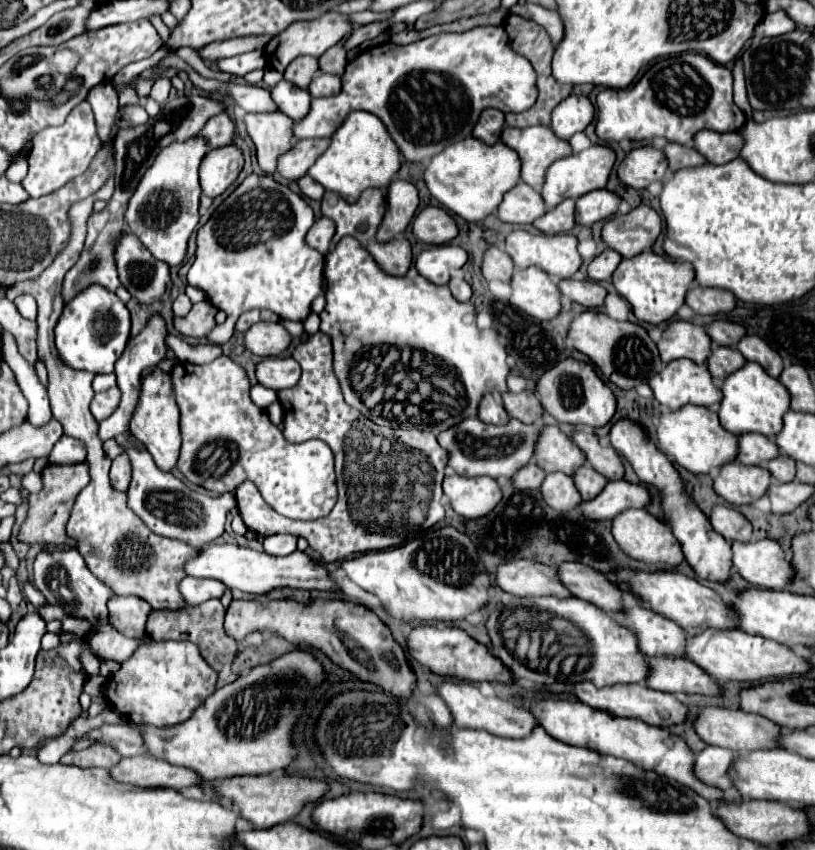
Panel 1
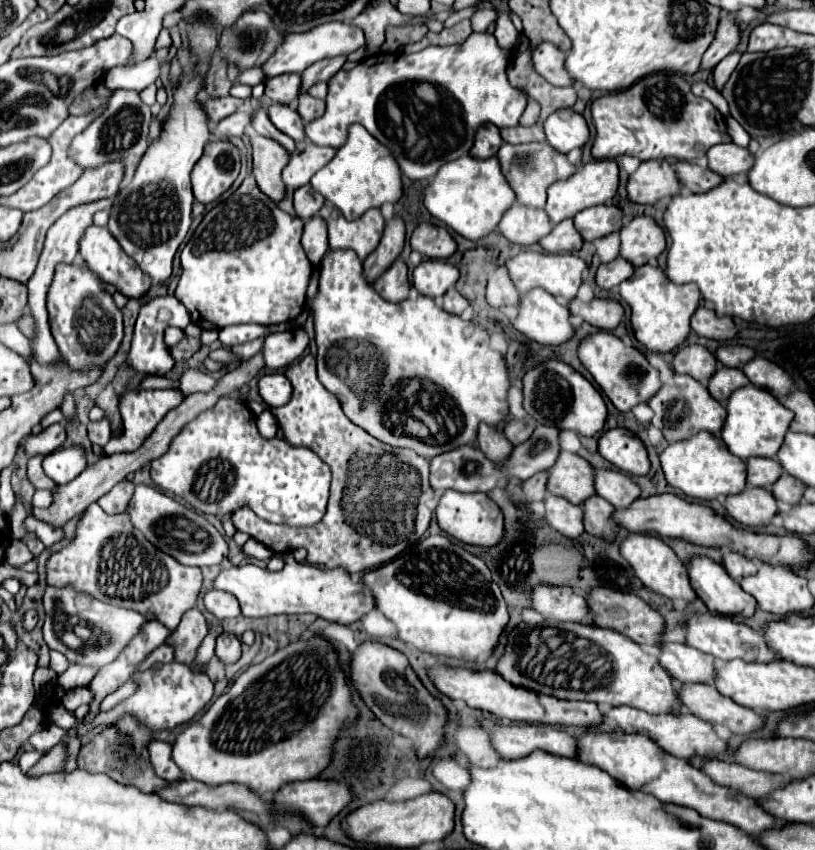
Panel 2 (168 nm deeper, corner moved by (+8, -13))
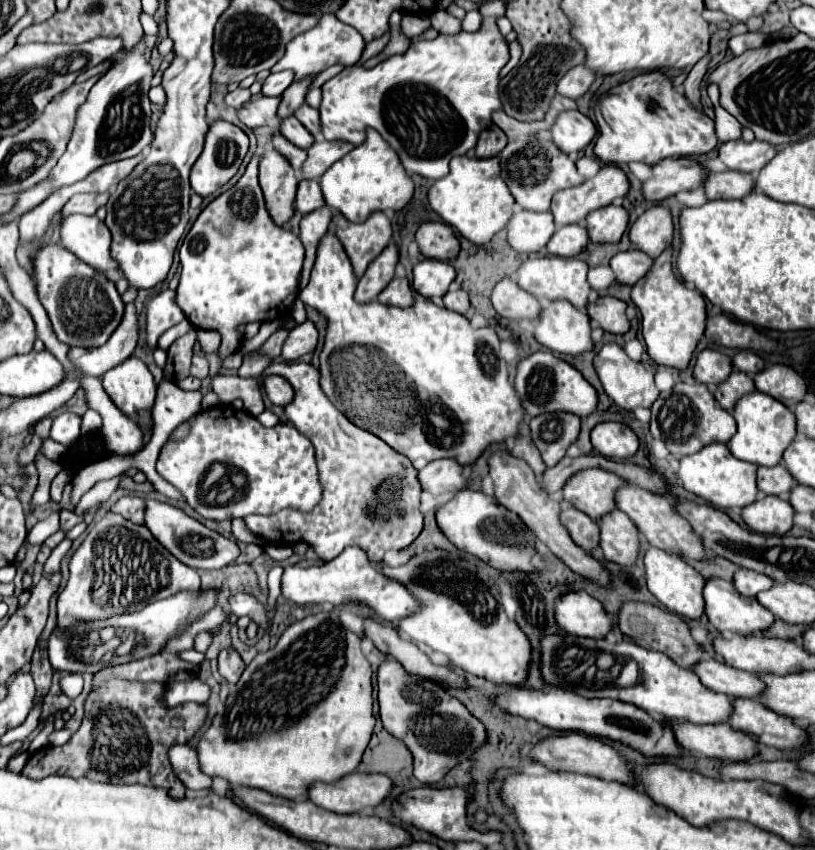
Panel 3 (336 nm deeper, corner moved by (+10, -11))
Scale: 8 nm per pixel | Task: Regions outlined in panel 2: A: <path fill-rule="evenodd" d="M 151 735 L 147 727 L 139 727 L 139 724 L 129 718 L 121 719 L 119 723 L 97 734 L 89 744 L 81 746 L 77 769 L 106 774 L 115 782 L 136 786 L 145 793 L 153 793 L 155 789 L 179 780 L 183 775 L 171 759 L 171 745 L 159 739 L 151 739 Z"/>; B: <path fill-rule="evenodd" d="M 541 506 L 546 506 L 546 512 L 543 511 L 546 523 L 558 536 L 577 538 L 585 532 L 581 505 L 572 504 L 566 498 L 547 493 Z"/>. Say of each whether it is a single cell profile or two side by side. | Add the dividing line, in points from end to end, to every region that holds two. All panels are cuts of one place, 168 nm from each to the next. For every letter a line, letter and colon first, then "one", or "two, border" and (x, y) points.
A: two, border (151, 739), (146, 745), (149, 764), (157, 775), (169, 782)
B: one

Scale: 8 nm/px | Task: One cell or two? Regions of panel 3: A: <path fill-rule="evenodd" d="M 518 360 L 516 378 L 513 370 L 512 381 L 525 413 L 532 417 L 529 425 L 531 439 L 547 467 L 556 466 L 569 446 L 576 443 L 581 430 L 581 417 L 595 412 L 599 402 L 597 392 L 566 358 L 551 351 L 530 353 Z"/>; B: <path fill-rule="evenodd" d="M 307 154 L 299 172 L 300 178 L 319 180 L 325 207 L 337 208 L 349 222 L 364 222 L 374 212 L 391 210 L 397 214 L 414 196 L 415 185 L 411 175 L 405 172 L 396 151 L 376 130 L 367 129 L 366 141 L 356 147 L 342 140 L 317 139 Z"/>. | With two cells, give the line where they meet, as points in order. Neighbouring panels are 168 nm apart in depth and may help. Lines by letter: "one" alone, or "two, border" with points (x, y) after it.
A: two, border (532, 417), (542, 412), (557, 410), (566, 410), (580, 417)
B: two, border (355, 147), (340, 157), (319, 180)

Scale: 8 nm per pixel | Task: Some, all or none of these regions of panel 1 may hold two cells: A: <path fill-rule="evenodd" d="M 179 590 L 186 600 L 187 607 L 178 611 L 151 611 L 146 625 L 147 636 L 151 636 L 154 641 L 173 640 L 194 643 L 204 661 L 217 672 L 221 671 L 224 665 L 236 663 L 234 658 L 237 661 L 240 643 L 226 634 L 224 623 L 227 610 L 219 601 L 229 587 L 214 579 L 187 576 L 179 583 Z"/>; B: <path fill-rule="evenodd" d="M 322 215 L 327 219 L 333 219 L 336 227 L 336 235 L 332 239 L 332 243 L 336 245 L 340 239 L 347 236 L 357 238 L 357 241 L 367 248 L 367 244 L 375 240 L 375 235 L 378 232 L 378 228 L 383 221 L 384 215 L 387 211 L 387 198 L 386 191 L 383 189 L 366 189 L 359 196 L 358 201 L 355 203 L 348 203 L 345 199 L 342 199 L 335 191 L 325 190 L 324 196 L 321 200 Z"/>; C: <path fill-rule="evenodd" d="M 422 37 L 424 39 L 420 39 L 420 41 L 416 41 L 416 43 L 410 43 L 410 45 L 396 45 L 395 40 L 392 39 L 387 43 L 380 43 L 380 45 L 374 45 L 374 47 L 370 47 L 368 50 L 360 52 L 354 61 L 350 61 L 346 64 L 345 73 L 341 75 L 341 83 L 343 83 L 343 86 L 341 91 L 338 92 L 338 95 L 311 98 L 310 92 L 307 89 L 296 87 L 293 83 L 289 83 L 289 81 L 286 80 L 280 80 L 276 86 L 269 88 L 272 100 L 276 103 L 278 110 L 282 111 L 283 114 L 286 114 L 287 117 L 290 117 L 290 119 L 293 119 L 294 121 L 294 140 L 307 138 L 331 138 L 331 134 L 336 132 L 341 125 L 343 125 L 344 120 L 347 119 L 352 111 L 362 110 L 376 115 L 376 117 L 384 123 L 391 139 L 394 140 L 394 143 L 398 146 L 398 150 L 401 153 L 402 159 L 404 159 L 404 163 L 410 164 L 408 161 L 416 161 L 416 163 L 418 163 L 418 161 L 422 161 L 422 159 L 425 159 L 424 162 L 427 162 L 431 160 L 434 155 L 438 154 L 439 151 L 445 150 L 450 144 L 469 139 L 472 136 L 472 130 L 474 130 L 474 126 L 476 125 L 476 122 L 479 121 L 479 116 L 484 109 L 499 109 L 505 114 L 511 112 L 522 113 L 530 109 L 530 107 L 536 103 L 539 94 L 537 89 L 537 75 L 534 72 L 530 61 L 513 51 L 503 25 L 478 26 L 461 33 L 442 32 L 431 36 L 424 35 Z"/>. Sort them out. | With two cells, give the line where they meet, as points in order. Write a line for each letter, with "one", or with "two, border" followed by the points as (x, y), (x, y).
A: two, border (218, 600), (210, 598), (199, 604), (187, 606)
B: one
C: two, border (311, 98), (309, 111), (302, 118), (294, 122)

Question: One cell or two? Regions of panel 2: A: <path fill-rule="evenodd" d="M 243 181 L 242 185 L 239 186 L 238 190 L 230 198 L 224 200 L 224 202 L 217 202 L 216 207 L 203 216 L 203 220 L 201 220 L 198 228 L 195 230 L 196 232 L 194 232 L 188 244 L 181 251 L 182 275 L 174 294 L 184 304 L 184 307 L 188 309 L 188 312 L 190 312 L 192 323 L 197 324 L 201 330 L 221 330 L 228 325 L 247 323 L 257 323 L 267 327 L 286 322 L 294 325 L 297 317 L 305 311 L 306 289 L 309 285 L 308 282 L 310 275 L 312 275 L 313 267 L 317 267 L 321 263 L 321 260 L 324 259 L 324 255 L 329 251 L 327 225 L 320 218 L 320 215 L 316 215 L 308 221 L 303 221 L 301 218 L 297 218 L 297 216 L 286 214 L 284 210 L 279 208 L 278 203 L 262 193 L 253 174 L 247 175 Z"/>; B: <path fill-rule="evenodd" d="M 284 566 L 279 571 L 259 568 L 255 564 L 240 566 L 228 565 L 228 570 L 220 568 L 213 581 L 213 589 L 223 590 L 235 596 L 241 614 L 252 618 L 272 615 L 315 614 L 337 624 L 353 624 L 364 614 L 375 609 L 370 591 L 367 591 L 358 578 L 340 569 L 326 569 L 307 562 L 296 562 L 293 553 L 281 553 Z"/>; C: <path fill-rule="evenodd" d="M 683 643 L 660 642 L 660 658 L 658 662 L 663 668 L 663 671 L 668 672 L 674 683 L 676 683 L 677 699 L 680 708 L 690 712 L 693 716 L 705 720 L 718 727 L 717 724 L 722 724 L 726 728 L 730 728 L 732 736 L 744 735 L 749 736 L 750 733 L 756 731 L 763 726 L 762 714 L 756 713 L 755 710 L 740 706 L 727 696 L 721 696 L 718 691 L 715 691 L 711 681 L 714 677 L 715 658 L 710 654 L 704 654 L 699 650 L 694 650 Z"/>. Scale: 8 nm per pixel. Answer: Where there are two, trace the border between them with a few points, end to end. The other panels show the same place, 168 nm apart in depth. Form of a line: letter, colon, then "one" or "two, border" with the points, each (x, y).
A: two, border (305, 221), (300, 242), (307, 259), (313, 266)
B: one
C: two, border (710, 683), (693, 682), (676, 684)

